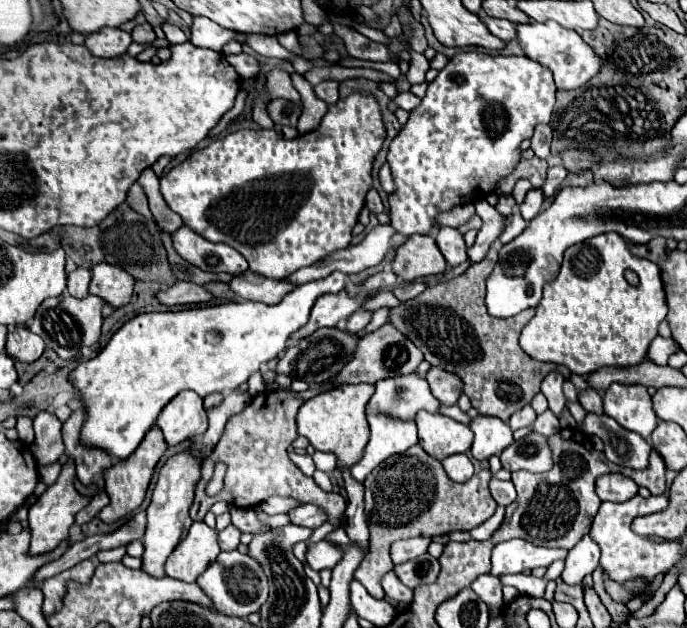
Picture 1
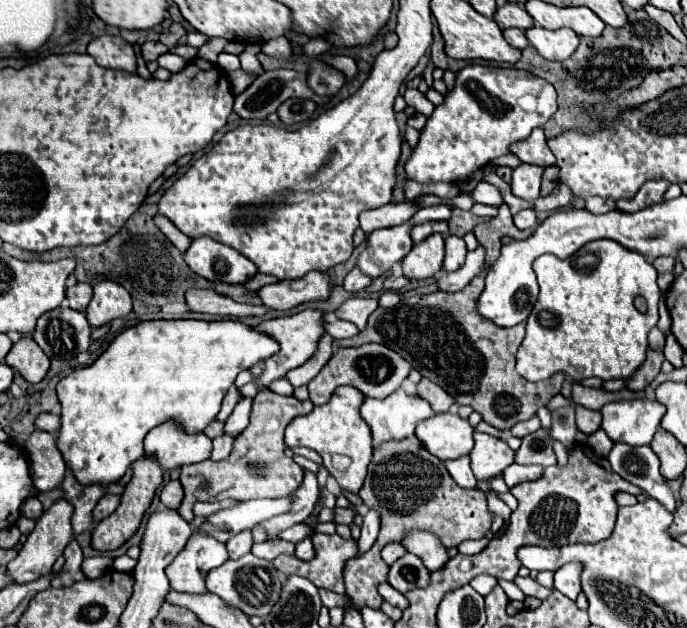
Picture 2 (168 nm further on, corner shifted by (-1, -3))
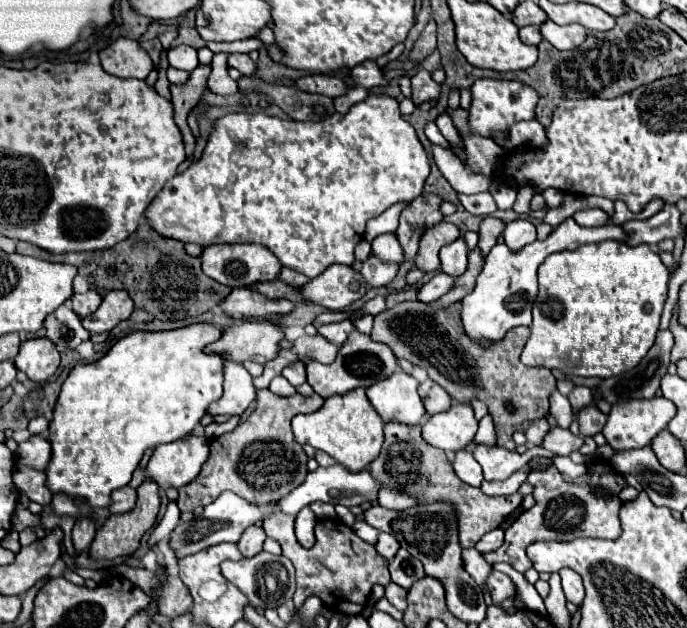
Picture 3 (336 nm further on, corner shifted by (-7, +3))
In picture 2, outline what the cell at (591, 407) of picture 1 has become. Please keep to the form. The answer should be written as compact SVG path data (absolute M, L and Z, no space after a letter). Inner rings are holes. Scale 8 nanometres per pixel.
M576 406L576 424L578 424L580 432L584 432L584 434L596 432L600 428L600 420L602 420L602 414L598 410Z

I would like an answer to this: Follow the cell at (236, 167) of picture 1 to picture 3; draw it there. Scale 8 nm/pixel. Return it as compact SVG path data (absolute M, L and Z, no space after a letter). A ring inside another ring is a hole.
M368 96L364 102L354 104L346 116L334 114L332 118L326 118L322 122L294 122L294 120L282 120L268 114L250 114L250 112L238 112L238 114L226 114L222 116L208 136L206 148L202 156L190 164L182 174L170 178L164 188L158 192L158 196L152 200L152 204L146 208L146 224L154 228L164 238L172 238L178 242L194 242L200 246L212 246L212 244L238 244L238 242L250 242L250 244L262 244L274 252L274 256L282 262L282 266L298 270L306 274L308 278L316 278L332 264L346 264L352 266L354 262L354 248L364 238L364 226L370 218L380 216L384 210L398 202L412 202L416 196L422 194L424 182L430 174L430 160L428 154L418 140L414 128L402 120L402 114L398 110L398 102L388 96Z

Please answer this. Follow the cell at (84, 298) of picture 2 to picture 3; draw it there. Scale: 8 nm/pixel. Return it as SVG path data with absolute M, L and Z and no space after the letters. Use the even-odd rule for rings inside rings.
M88 290L86 294L74 294L70 300L72 300L72 310L74 310L80 318L86 318L86 316L90 316L92 312L96 312L98 306L100 306L100 302L102 302L100 294L94 292L94 290Z

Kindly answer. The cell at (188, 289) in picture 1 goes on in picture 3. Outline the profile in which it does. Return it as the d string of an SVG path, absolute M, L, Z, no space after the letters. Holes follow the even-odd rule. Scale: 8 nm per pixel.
M234 288L230 292L230 296L220 304L220 308L228 316L240 314L246 318L264 320L264 318L270 318L274 314L288 316L294 310L294 304L290 300L270 300L270 298L266 298L260 292L250 290L250 288Z

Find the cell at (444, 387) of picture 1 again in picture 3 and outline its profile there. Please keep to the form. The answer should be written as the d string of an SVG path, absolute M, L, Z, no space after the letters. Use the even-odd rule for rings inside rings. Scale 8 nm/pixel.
M430 378L420 384L418 392L420 392L422 404L424 404L424 410L426 410L428 416L444 412L452 404L452 398L448 396L448 392L442 386L438 386L434 380L430 380Z

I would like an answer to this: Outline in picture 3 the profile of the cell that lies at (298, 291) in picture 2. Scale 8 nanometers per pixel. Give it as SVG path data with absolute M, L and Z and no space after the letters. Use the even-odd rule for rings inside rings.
M334 264L306 286L302 286L302 294L306 300L320 304L328 310L346 310L350 304L360 300L368 292L368 284L360 272L352 266Z

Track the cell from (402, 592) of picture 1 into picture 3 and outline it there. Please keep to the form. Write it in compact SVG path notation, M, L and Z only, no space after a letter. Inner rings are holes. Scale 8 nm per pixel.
M388 584L384 596L386 596L386 600L388 600L394 608L398 608L398 610L402 610L402 612L406 610L406 590L404 590L404 588L400 588L400 586L396 586L396 584Z

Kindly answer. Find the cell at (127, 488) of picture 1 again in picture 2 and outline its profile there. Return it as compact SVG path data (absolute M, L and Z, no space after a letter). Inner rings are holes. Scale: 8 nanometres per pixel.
M140 458L138 462L134 462L132 466L132 478L126 484L122 498L120 498L120 506L114 510L114 514L110 514L108 518L104 518L102 522L98 522L98 526L92 530L92 546L96 550L114 550L118 546L122 546L140 526L140 520L144 516L144 512L148 510L156 488L162 484L162 468L158 466L158 462L150 462L150 458Z

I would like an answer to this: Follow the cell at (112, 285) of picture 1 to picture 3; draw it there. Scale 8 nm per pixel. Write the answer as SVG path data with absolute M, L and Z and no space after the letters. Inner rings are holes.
M114 290L108 292L100 304L100 308L82 320L82 326L90 332L90 334L102 334L102 332L110 332L118 322L128 320L130 314L134 310L134 302L130 300L128 292L124 290Z

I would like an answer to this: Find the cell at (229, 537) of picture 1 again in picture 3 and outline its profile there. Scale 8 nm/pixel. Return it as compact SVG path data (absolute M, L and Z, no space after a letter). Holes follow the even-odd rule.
M250 526L244 530L242 538L238 540L238 548L240 552L246 556L246 558L252 558L256 556L260 550L262 550L262 544L266 540L266 534L260 526Z

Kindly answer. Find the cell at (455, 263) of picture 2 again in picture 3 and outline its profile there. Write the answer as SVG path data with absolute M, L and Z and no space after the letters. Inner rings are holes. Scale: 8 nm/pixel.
M458 238L456 242L444 246L440 250L440 262L442 262L442 270L448 276L460 276L464 274L466 266L468 266L468 246L464 242L464 238Z

